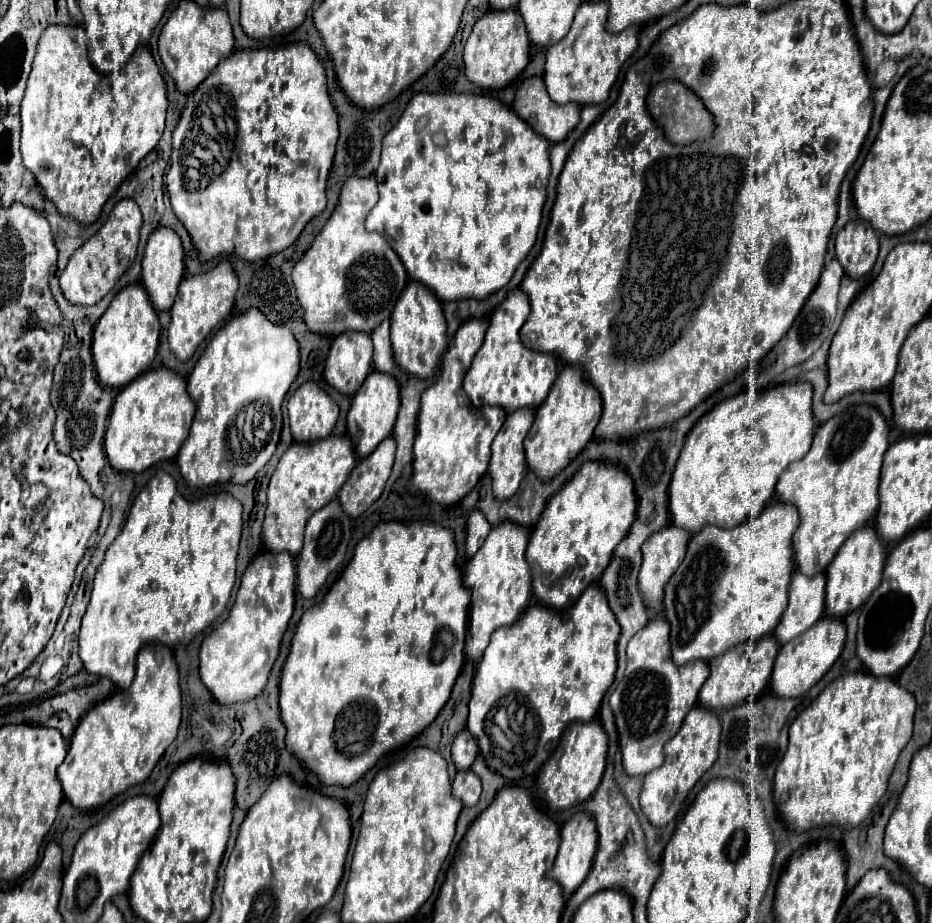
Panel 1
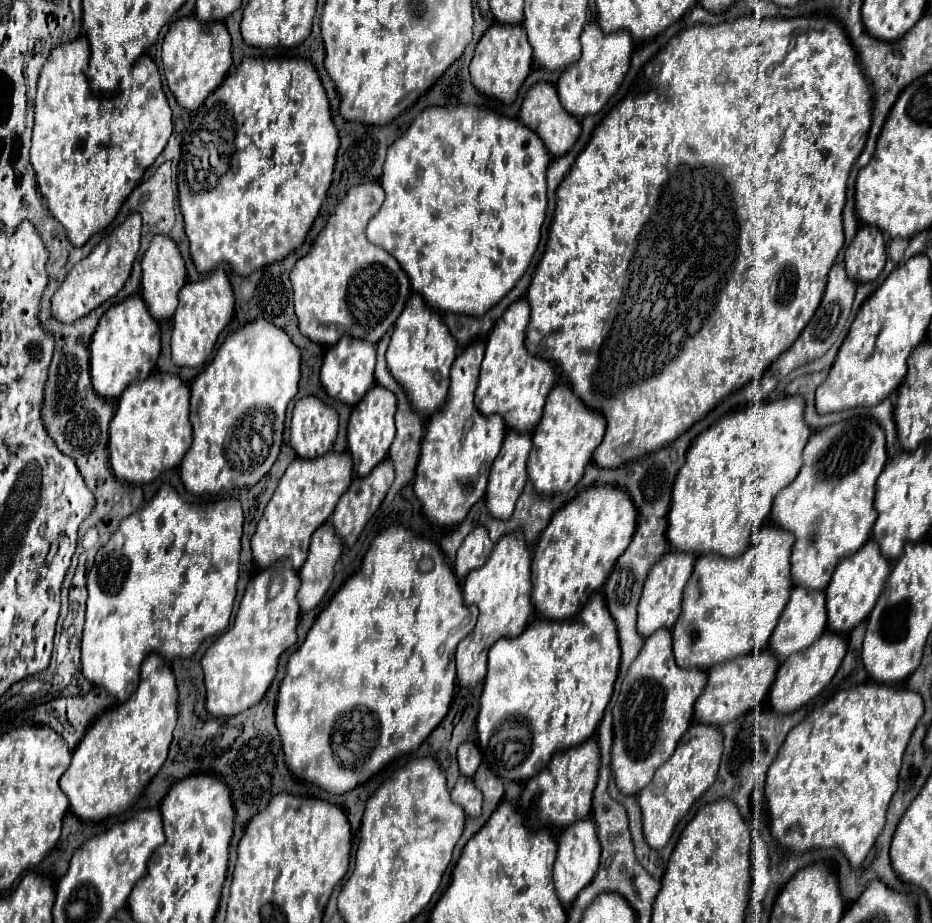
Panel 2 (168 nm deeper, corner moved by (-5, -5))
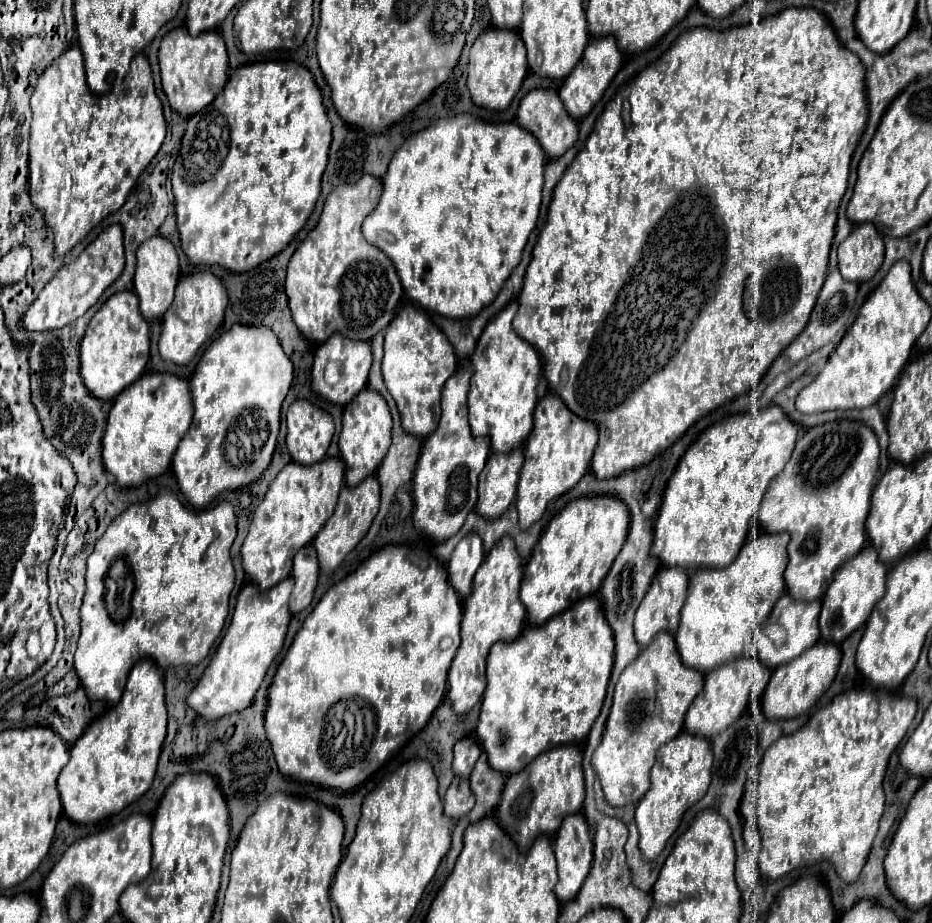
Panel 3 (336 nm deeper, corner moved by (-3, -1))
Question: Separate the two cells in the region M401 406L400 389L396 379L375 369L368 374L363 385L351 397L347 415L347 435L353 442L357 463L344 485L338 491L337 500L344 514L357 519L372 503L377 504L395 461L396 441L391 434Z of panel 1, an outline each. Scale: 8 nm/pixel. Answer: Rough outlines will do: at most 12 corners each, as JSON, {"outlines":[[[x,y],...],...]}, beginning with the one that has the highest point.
{"outlines":[[[373,369],[351,397],[347,435],[358,460],[391,437],[396,379]],[[385,438],[359,459],[340,487],[344,514],[377,504],[395,461]]]}

